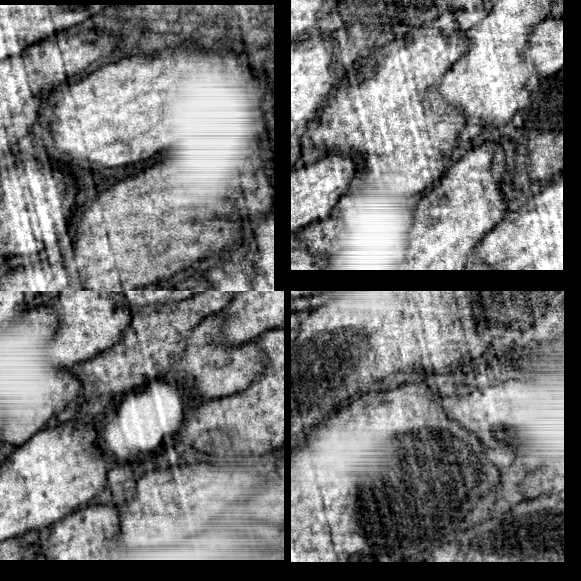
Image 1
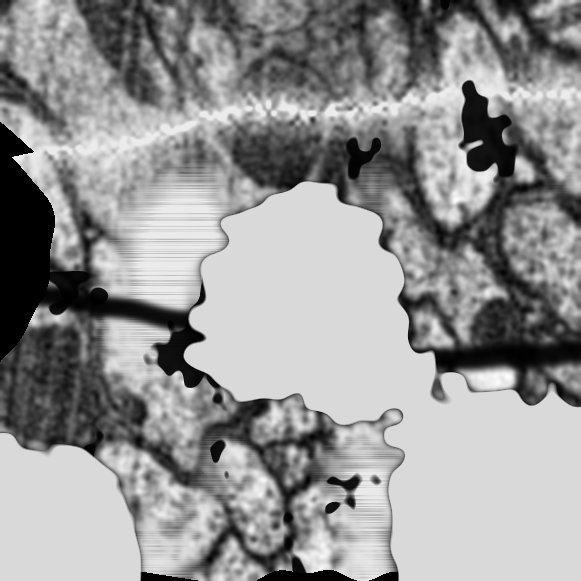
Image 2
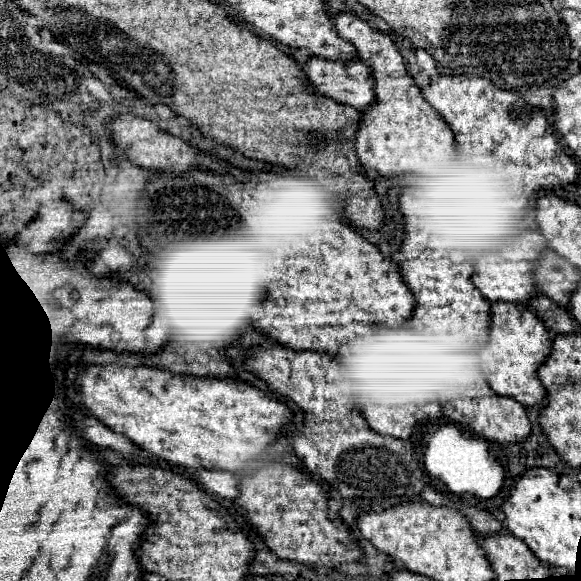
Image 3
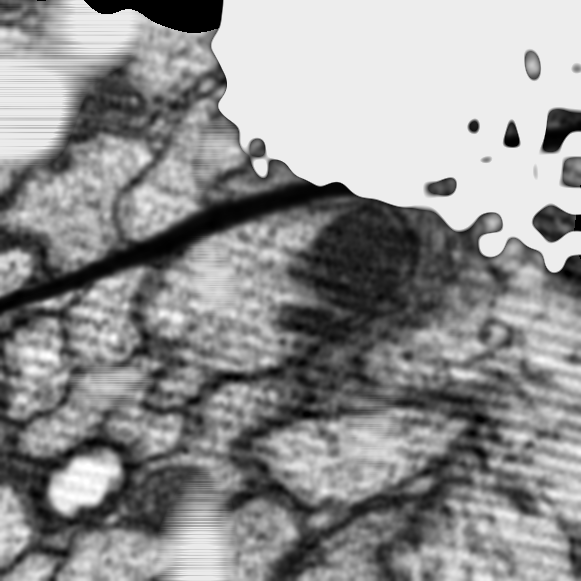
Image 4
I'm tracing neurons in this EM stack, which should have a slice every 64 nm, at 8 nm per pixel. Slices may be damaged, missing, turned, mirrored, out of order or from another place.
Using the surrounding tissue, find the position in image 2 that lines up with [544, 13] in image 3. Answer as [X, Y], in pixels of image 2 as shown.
[34, 432]

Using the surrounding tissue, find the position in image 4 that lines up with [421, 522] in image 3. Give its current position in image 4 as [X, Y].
[126, 542]

